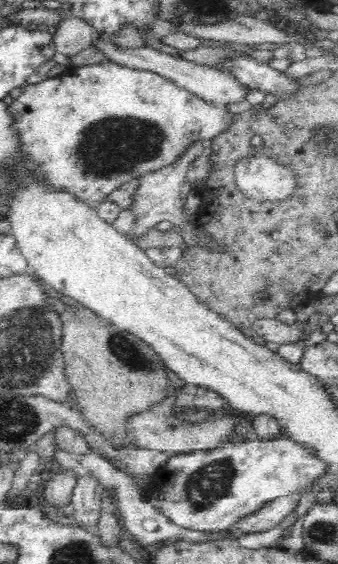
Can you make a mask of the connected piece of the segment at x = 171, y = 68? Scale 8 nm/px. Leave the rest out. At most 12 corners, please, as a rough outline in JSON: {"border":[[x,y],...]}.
{"border":[[93,45],[106,59],[167,77],[207,103],[248,102],[228,71],[151,48]]}

